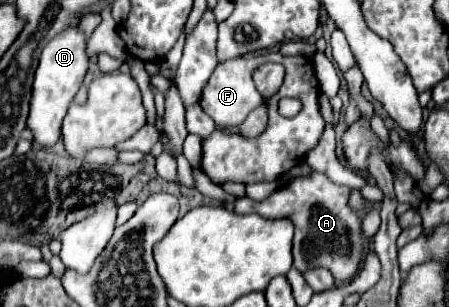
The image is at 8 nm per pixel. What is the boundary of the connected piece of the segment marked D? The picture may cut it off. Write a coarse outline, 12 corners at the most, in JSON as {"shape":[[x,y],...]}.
{"shape":[[68,26],[44,46],[28,128],[58,140],[88,72],[86,36]]}

